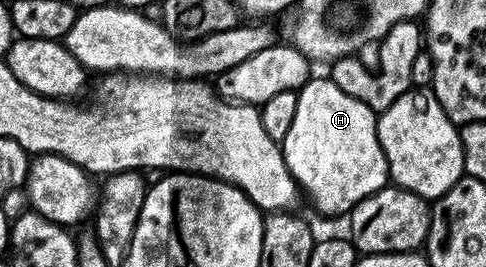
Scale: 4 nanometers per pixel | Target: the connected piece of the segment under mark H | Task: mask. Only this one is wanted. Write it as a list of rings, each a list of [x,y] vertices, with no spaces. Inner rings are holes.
[[[311,77],[298,91],[296,100],[296,116],[292,120],[292,128],[288,136],[280,144],[282,155],[288,164],[288,172],[296,180],[299,191],[310,197],[310,202],[322,214],[349,215],[350,209],[360,200],[372,196],[377,190],[388,185],[390,173],[384,156],[384,148],[380,148],[378,139],[378,114],[368,104],[356,100],[356,96],[348,96],[348,92],[340,92],[329,77]]]

